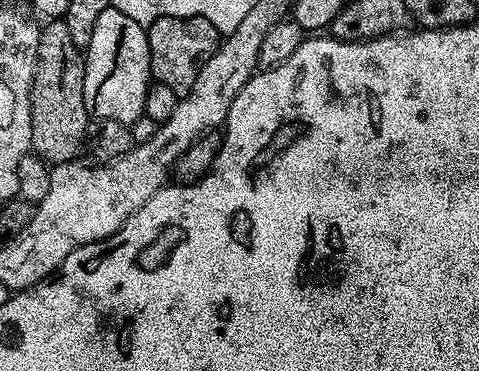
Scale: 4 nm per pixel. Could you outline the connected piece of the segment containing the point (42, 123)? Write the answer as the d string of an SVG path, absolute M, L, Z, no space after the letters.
M66 18L44 22L37 41L37 65L31 86L31 151L48 165L72 162L80 154L89 116L85 109L85 55L69 34Z

